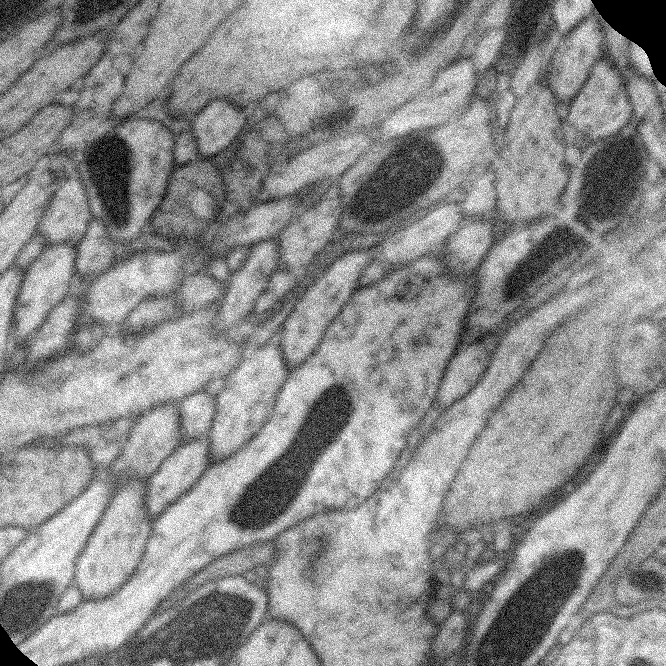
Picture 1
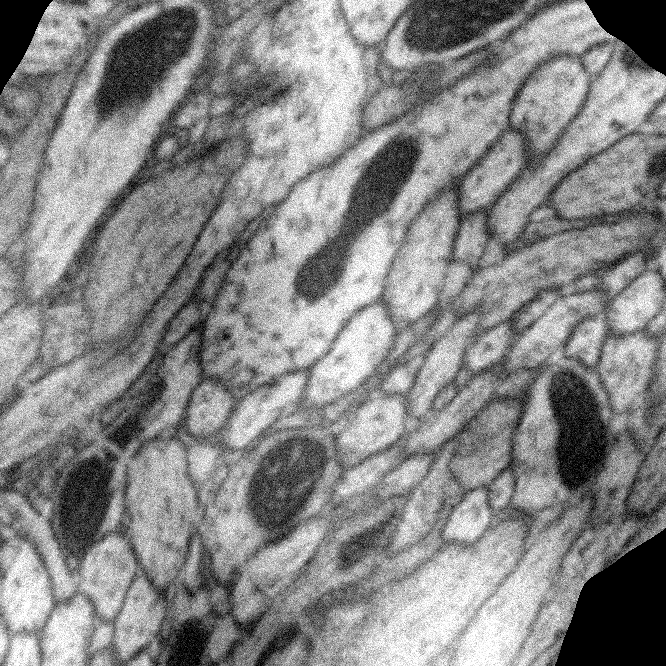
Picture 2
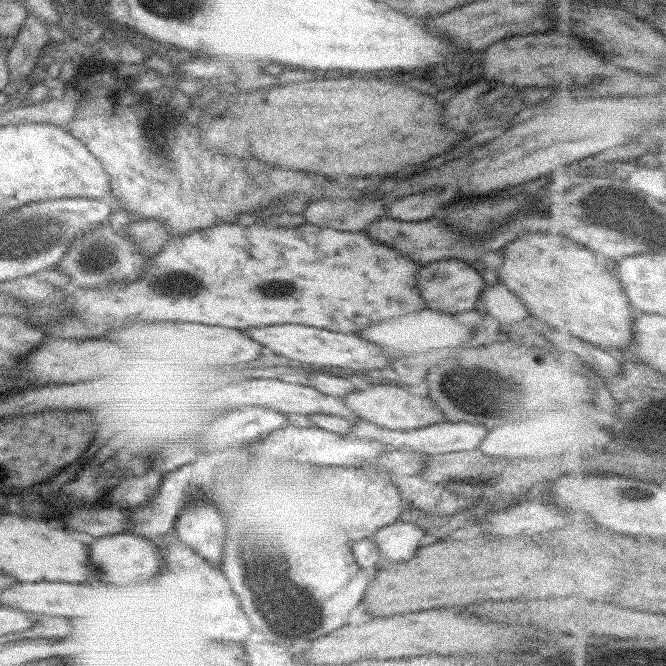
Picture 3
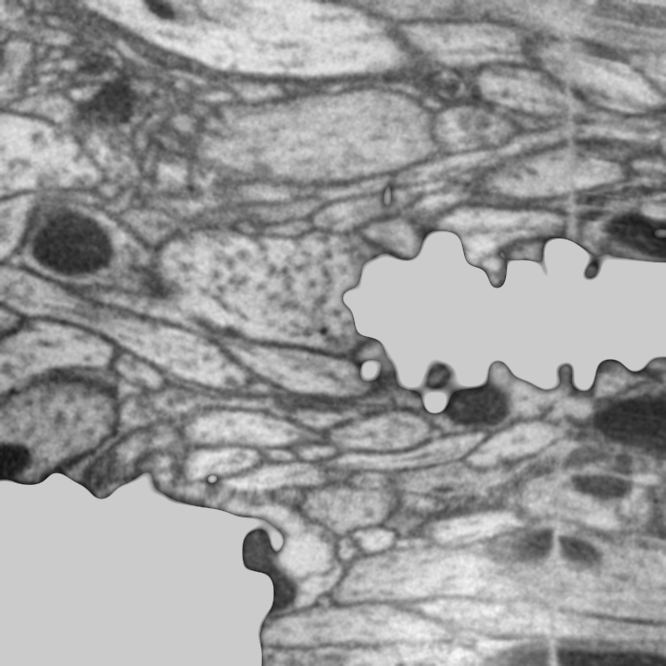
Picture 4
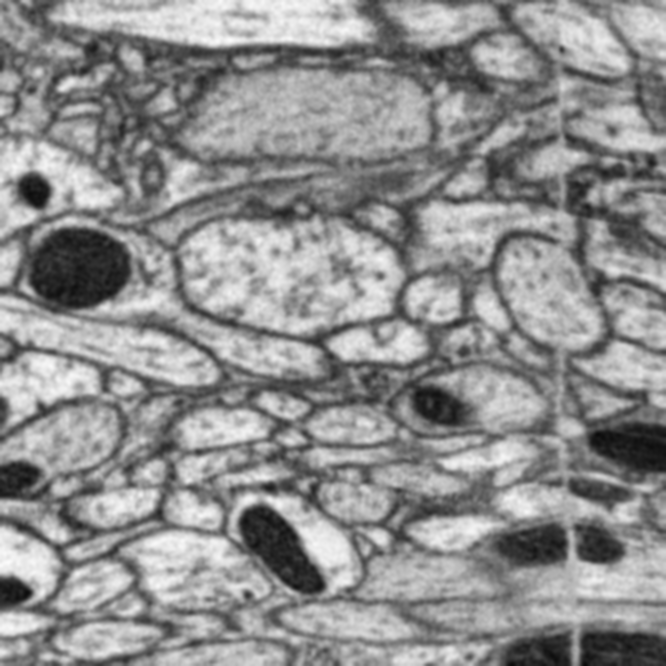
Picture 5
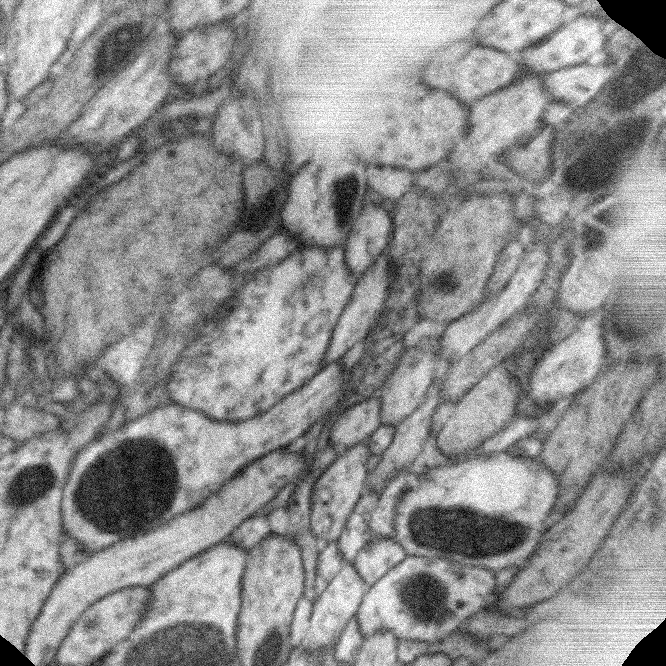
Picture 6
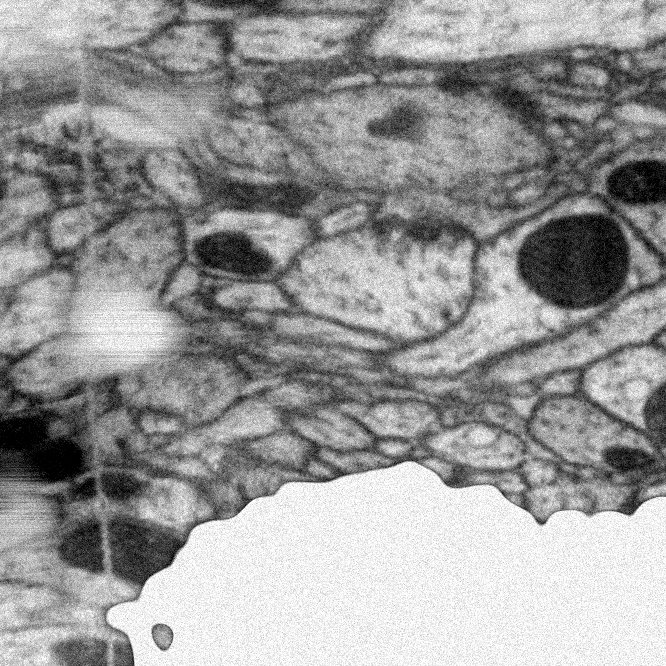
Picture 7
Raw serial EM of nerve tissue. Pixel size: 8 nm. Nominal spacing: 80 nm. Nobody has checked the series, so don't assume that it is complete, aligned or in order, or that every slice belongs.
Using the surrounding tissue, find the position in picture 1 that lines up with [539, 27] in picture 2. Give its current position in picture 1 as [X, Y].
[116, 632]

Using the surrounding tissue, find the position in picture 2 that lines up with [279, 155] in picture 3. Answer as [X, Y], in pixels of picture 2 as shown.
[212, 203]

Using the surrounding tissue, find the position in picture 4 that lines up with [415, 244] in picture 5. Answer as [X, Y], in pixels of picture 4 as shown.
[405, 252]

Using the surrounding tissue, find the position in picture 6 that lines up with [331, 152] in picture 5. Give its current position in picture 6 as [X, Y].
[201, 232]

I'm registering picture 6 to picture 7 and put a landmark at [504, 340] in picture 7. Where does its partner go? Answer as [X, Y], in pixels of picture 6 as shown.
[237, 466]

